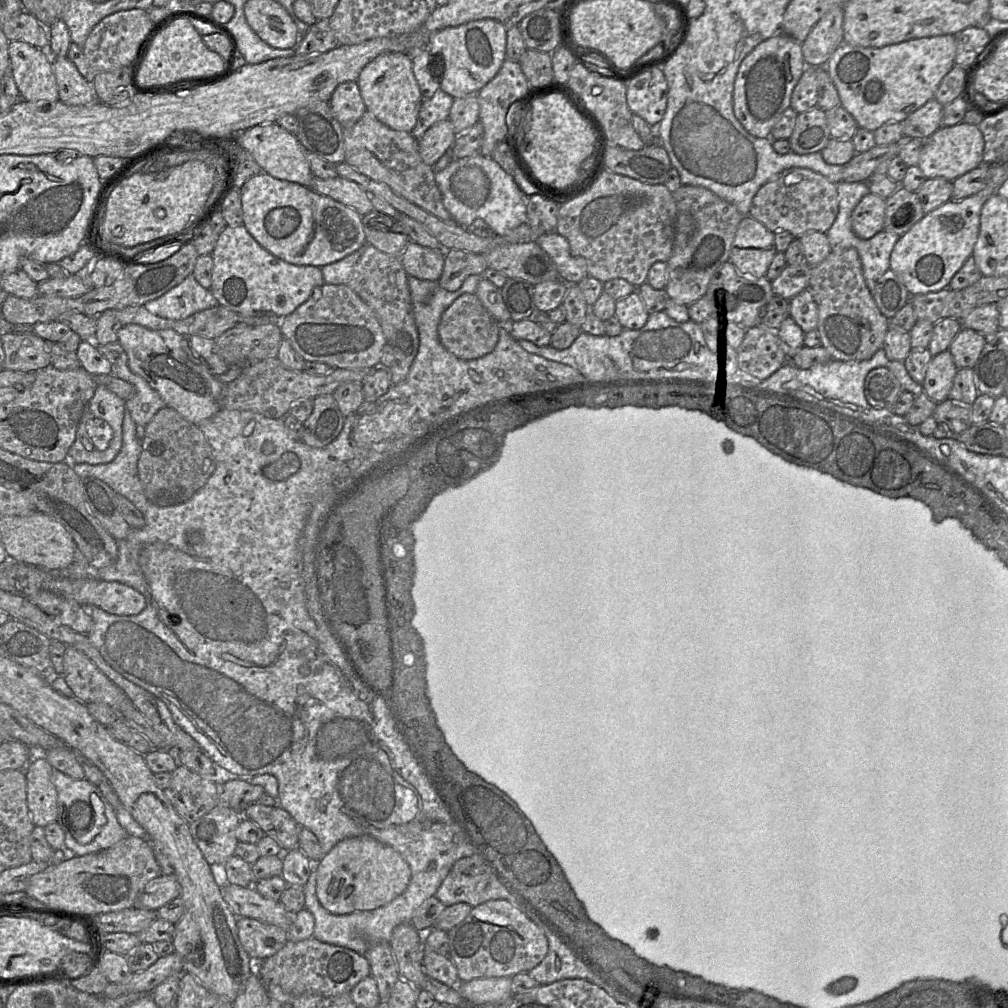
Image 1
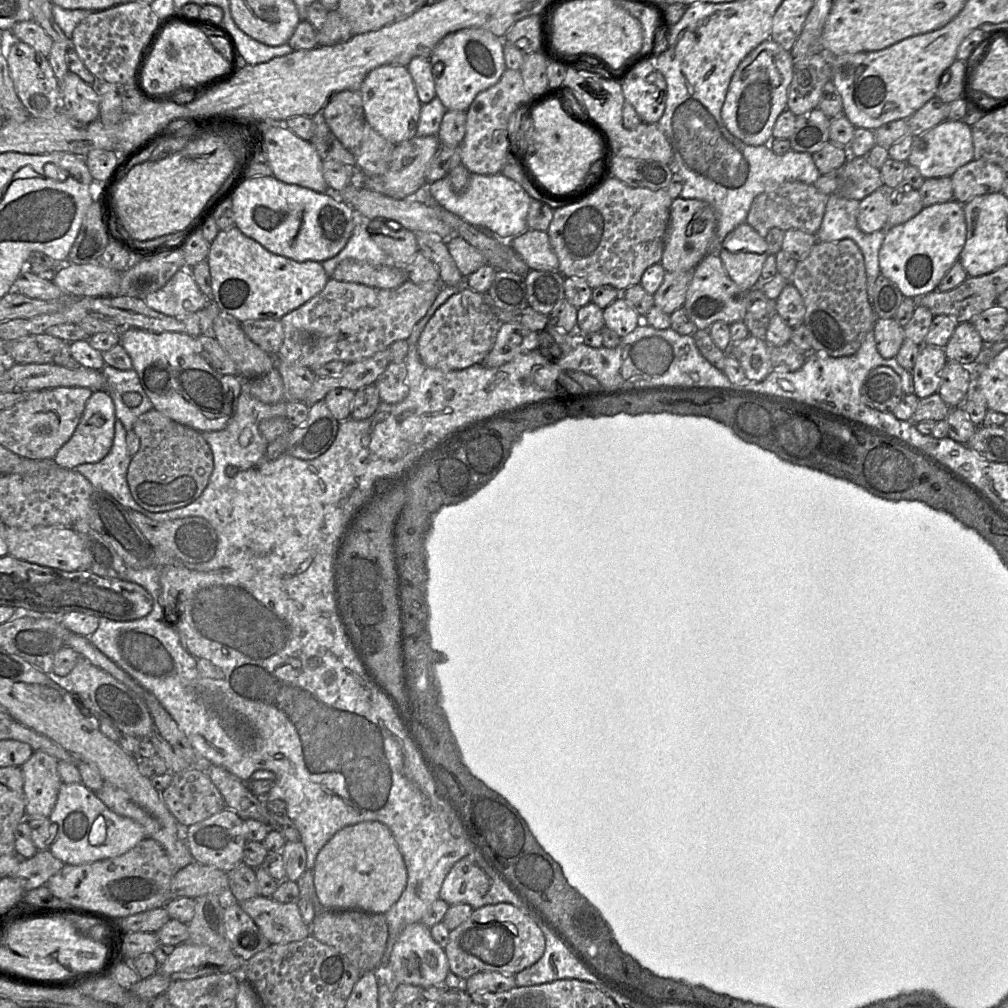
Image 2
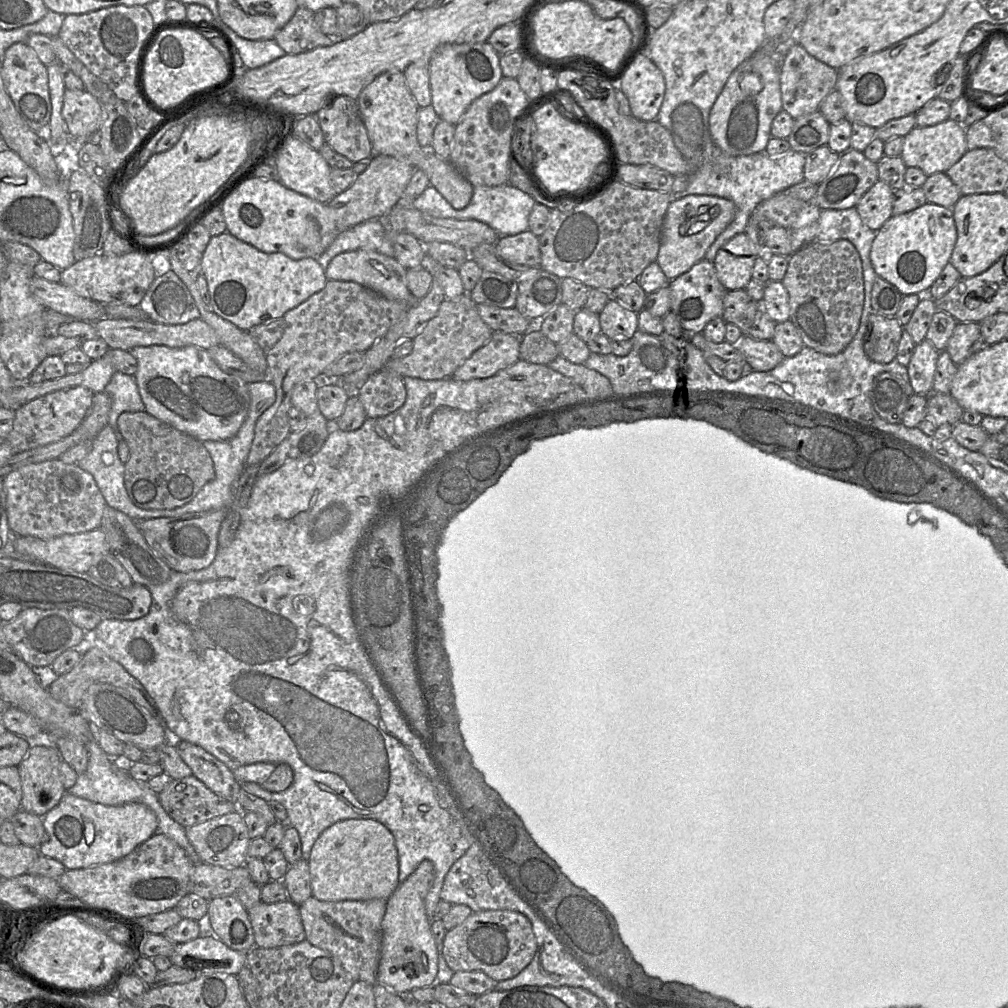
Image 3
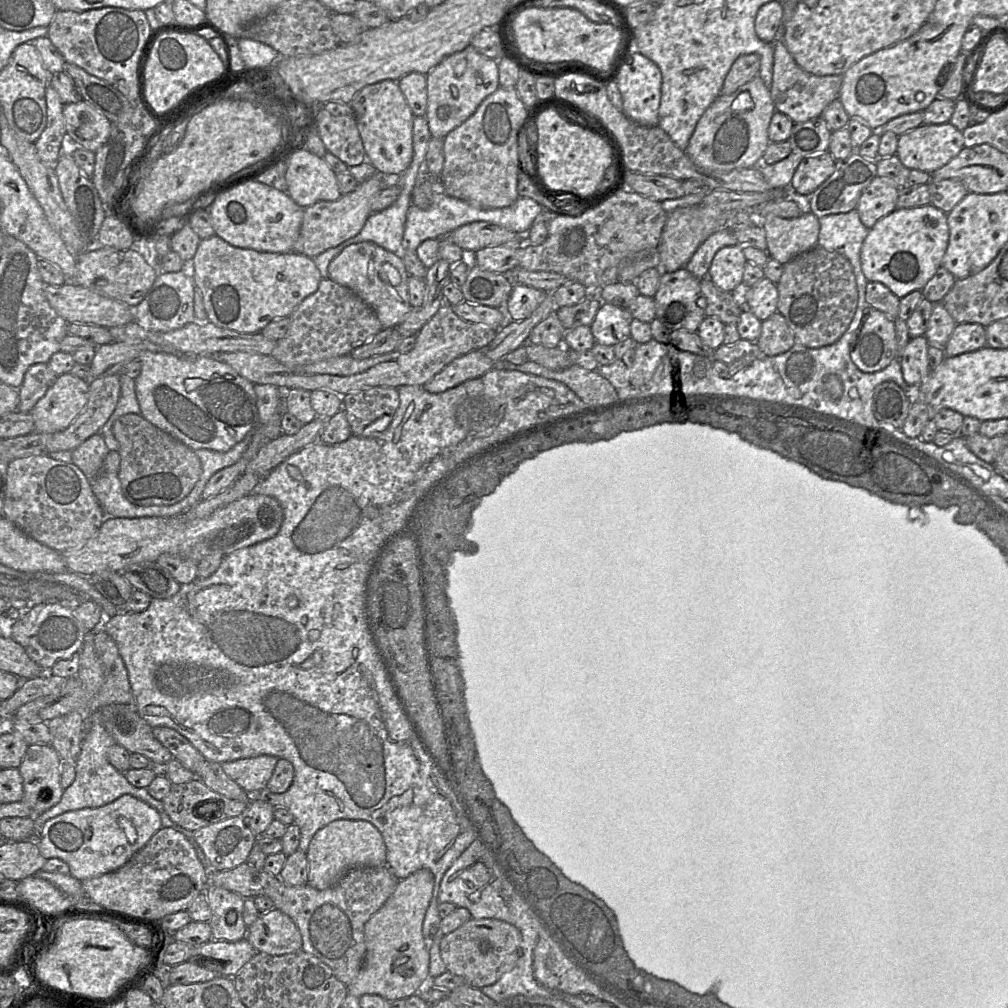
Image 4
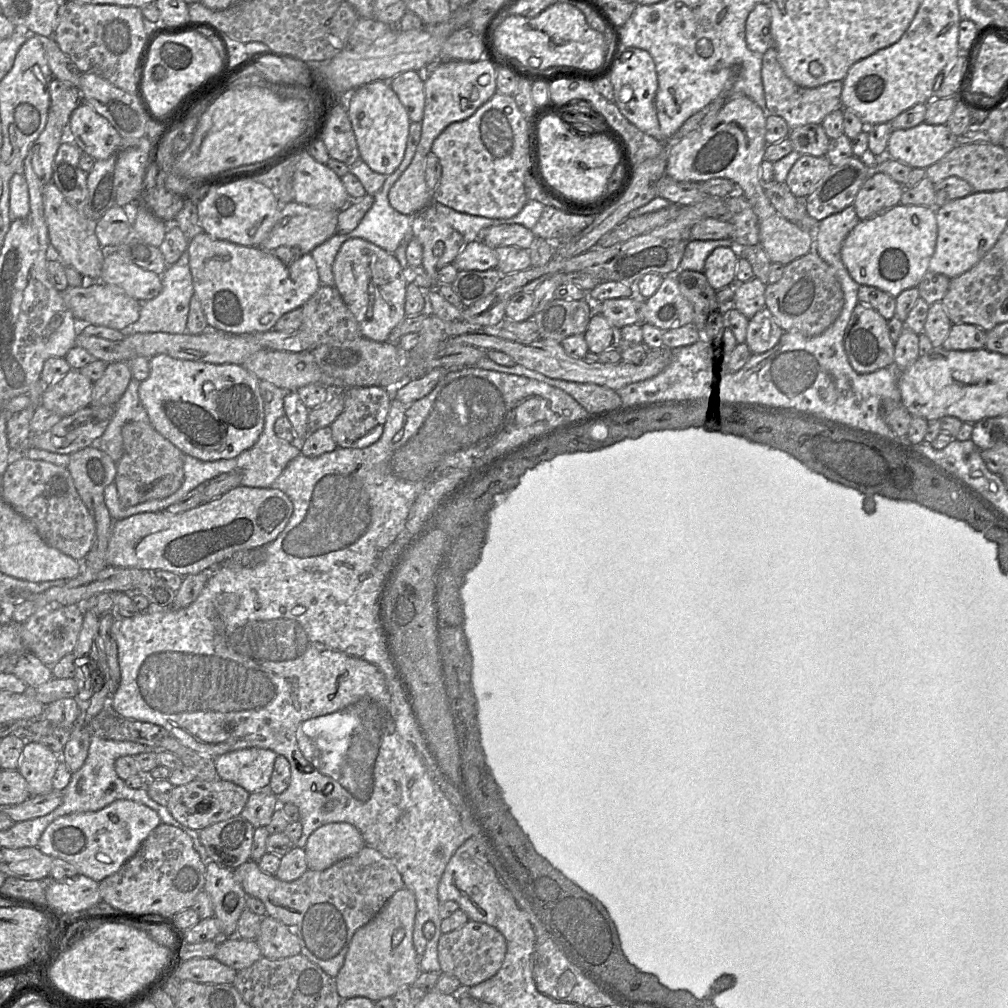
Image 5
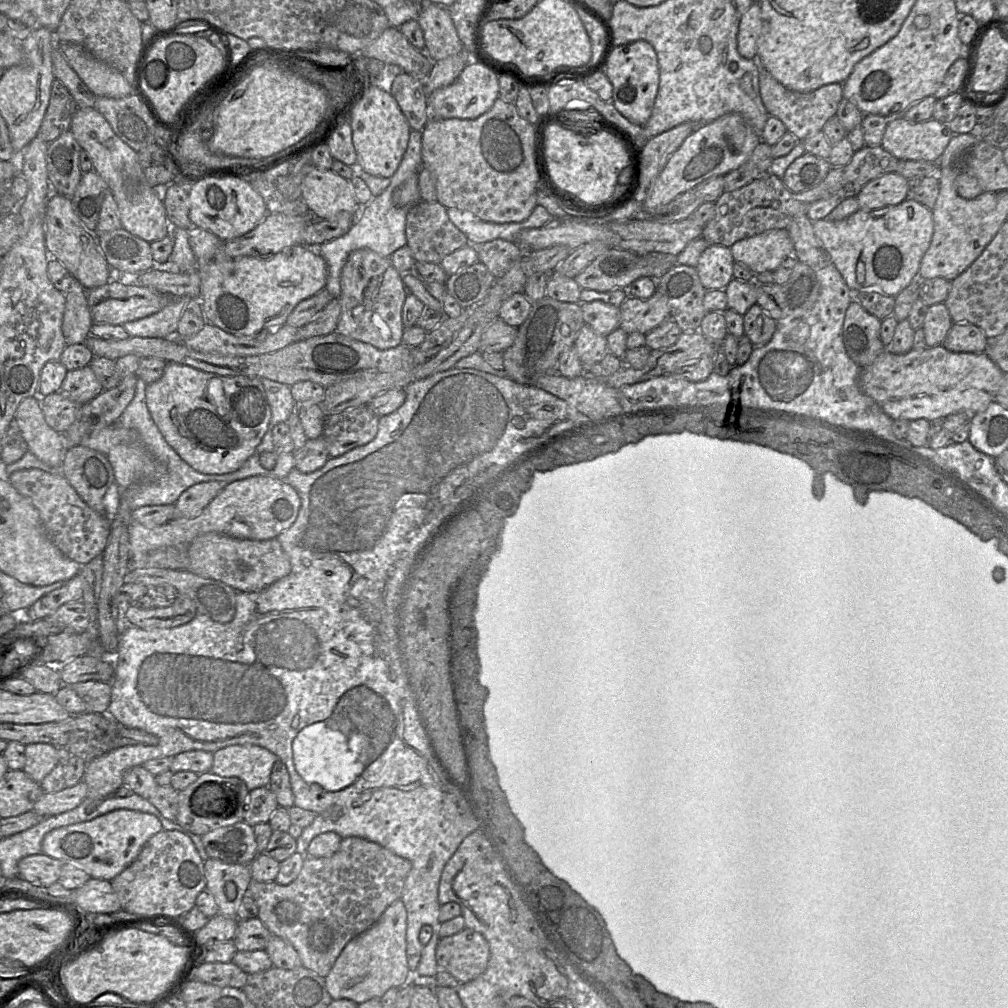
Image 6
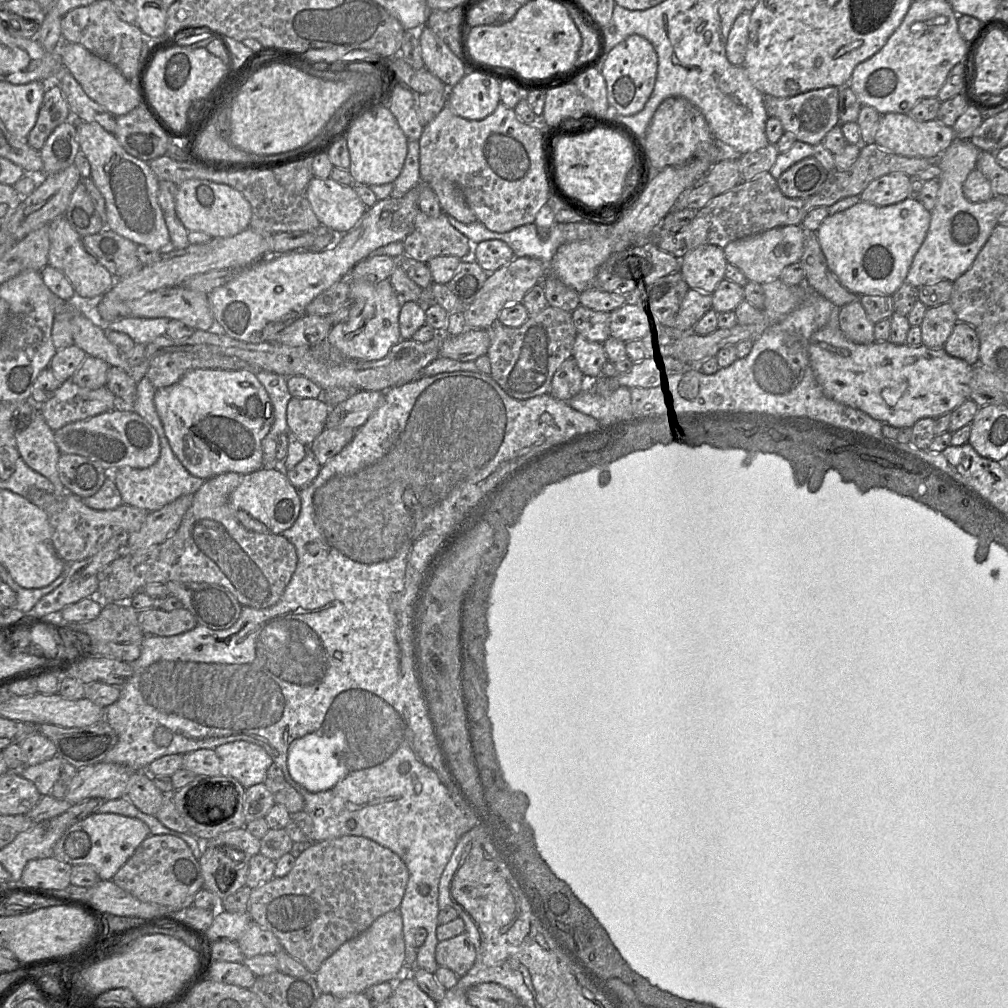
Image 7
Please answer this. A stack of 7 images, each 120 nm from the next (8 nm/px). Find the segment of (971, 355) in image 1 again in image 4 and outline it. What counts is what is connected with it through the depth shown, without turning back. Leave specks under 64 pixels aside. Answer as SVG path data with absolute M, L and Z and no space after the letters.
M978 323L956 324L943 347L946 357L976 351L987 345L985 327Z

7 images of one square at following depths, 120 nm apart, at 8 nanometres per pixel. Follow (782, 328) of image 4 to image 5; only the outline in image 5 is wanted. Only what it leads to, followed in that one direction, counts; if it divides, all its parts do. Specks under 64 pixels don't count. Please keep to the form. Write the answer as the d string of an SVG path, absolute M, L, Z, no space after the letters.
M765 307L749 319L745 343L753 354L761 354L776 346L783 333L771 311Z

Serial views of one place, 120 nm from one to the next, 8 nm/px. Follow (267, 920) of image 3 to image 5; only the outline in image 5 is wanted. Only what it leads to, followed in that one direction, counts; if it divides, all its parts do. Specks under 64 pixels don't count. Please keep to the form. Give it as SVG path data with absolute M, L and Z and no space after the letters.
M268 915L262 917L256 942L262 957L270 960L284 959L301 953L297 935L285 924Z

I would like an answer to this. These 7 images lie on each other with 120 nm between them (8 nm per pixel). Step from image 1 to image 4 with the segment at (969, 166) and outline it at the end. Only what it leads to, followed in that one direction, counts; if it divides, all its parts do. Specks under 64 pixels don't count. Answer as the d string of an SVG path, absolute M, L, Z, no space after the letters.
M950 122L922 124L899 136L896 155L910 170L933 173L964 148L962 131Z

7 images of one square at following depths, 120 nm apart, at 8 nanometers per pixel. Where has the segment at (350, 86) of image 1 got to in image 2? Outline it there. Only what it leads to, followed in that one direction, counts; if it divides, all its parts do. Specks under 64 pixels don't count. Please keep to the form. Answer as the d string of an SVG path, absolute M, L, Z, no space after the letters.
M358 91L334 93L322 109L322 116L347 150L355 152L359 148L364 135L365 116Z

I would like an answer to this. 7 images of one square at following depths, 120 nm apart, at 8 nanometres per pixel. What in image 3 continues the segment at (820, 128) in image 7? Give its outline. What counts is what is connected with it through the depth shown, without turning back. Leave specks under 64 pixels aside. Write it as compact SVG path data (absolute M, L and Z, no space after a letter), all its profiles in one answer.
M793 43L781 60L782 109L794 119L819 110L822 101L837 89L839 70L818 60L799 43Z

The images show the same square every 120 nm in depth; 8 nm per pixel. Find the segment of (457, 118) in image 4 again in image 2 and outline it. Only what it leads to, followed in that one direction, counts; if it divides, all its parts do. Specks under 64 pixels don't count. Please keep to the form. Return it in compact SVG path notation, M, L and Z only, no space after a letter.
M462 29L455 33L446 35L433 49L429 58L431 69L441 62L443 71L440 75L435 73L434 83L436 97L438 97L447 110L466 111L474 98L480 92L496 84L505 72L506 65L504 60L504 42L502 38L495 36L490 31L484 29Z

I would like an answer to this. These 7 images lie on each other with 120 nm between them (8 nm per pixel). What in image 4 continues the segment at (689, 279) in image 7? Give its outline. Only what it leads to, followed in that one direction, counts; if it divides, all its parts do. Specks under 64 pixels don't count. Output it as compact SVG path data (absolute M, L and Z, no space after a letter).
M725 246L716 252L712 260L707 276L723 291L731 292L743 282L747 262L743 246Z

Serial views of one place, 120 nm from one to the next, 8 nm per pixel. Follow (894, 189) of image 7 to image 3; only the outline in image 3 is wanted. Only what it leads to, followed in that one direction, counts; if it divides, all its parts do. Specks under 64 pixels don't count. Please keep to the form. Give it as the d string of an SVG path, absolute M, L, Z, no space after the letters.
M879 179L862 196L856 209L864 224L878 231L893 216L893 193L894 190Z

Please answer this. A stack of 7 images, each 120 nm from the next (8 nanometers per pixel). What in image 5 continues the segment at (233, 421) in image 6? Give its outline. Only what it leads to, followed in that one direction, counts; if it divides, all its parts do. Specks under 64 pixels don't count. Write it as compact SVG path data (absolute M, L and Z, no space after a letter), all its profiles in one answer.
M165 354L149 358L150 374L140 382L138 395L152 427L183 454L201 461L232 459L251 448L264 427L259 379L241 365L212 364L172 358Z

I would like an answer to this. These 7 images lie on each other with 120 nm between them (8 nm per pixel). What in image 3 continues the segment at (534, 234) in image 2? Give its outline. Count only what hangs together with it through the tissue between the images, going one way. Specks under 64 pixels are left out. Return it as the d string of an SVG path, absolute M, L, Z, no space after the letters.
M530 230L514 236L500 236L495 248L504 261L528 267L540 267L539 237Z

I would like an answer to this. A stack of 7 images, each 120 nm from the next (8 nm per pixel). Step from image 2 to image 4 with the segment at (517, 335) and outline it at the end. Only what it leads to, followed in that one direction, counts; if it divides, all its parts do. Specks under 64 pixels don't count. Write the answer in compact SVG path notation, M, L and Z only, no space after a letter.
M474 350L454 359L431 380L422 385L429 393L440 393L457 385L484 375L497 363L488 358L484 350Z

